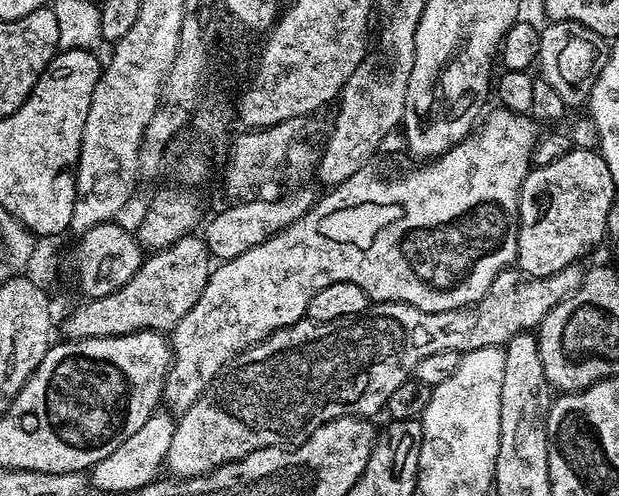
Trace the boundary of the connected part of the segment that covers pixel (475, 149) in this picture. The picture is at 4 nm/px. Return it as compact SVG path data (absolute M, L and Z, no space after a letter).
M495 108L494 111L491 112L490 115L487 113L485 115L484 121L481 123L482 131L471 133L470 137L463 140L463 142L457 142L453 148L451 148L448 152L444 152L440 155L439 158L427 161L425 164L418 164L418 167L415 170L410 170L407 174L385 174L382 170L374 170L375 167L373 165L365 166L364 168L360 168L360 172L356 172L356 176L348 176L348 180L344 180L340 185L327 189L325 191L326 195L319 197L311 210L306 213L304 216L300 216L300 220L296 220L296 224L292 224L286 230L282 230L276 236L272 236L268 240L264 240L264 244L256 244L256 248L248 248L248 252L240 252L240 256L236 256L232 260L228 260L227 262L218 262L217 265L213 267L210 271L210 278L207 281L207 284L204 285L203 292L200 293L200 298L196 303L192 306L191 310L188 311L184 317L179 320L178 323L173 328L172 331L172 361L170 363L170 371L168 372L168 376L166 377L166 387L164 388L164 392L162 393L162 402L164 403L165 409L167 411L173 412L175 415L181 416L185 414L188 408L192 408L192 404L201 394L209 388L209 386L237 359L238 355L242 353L243 350L249 350L251 346L256 345L257 342L262 342L267 338L269 334L274 334L278 330L282 330L285 326L291 326L292 324L296 324L297 322L303 321L306 318L306 309L308 308L308 304L312 300L312 296L316 296L316 292L320 292L320 288L328 288L328 284L336 284L337 282L351 282L352 284L356 284L360 288L364 288L364 292L366 295L371 298L375 303L381 304L384 302L403 302L404 304L408 304L409 306L415 306L416 308L420 308L424 312L448 312L449 310L460 310L463 308L473 307L475 302L478 302L489 292L490 285L492 284L492 280L496 280L496 276L500 271L507 269L517 259L518 257L518 201L520 200L520 192L522 191L522 185L524 184L524 180L526 179L527 174L530 173L532 169L532 161L531 158L533 156L535 143L538 142L540 137L539 127L536 125L533 117L527 116L525 114L513 114L511 110L504 110L501 108Z

